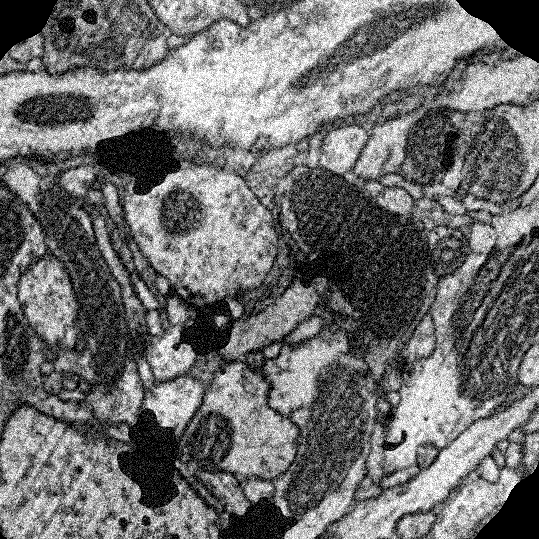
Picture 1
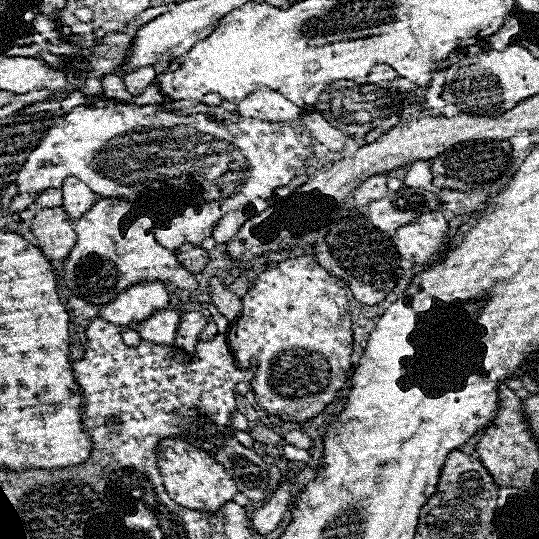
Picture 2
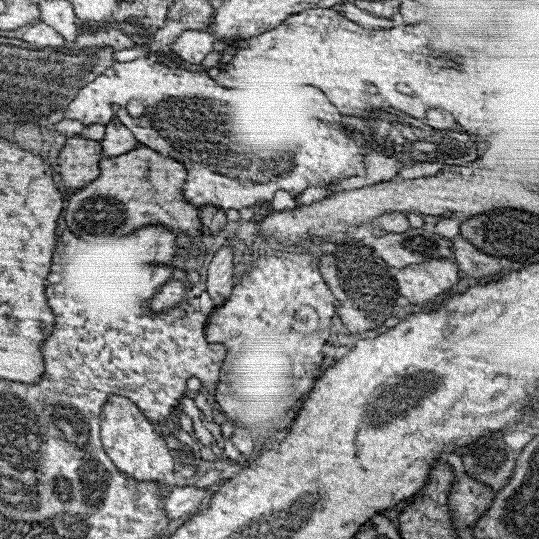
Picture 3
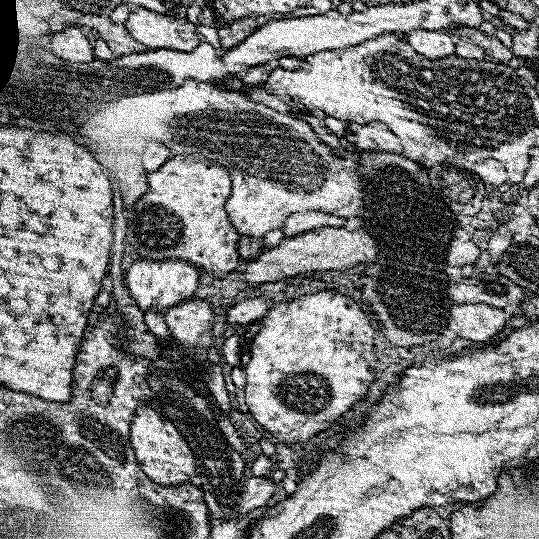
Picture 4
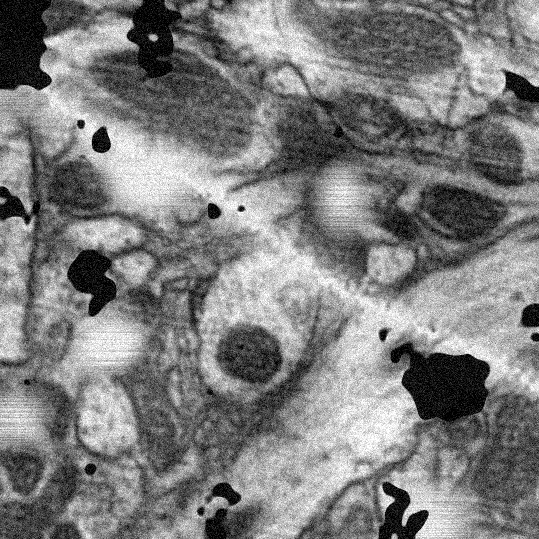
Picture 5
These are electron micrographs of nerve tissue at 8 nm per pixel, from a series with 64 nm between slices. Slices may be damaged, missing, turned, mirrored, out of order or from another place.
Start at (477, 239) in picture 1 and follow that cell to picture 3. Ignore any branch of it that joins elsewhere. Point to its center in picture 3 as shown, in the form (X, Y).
(440, 119)

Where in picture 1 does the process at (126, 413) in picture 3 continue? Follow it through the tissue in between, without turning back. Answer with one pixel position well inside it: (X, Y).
(45, 290)

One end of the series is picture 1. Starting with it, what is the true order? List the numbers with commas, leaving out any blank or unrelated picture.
1, 4, 5, 2, 3

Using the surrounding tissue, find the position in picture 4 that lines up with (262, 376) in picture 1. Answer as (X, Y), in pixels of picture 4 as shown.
(246, 228)

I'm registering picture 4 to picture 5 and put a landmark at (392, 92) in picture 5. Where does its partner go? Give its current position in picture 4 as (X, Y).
(477, 154)

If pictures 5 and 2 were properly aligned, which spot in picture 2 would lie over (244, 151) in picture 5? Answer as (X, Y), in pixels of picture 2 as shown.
(242, 188)

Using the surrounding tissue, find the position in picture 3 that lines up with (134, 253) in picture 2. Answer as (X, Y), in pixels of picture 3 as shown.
(157, 202)

